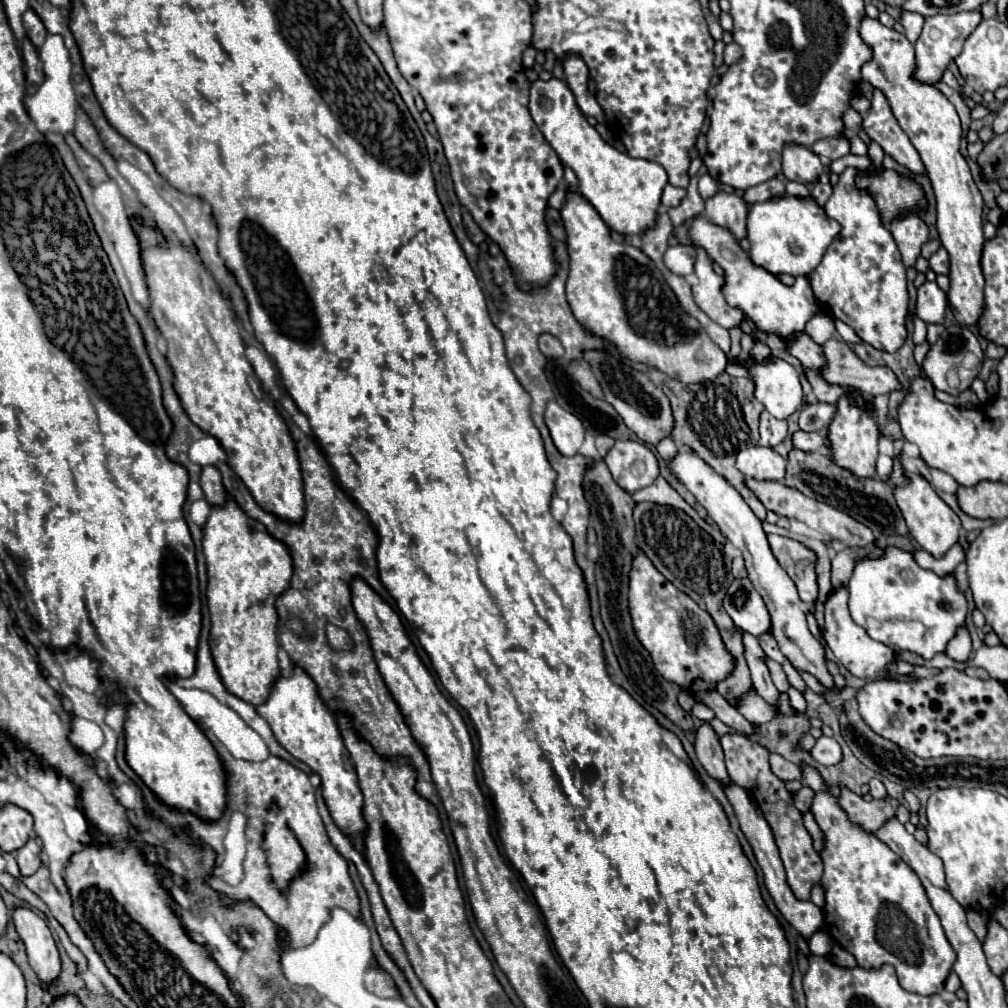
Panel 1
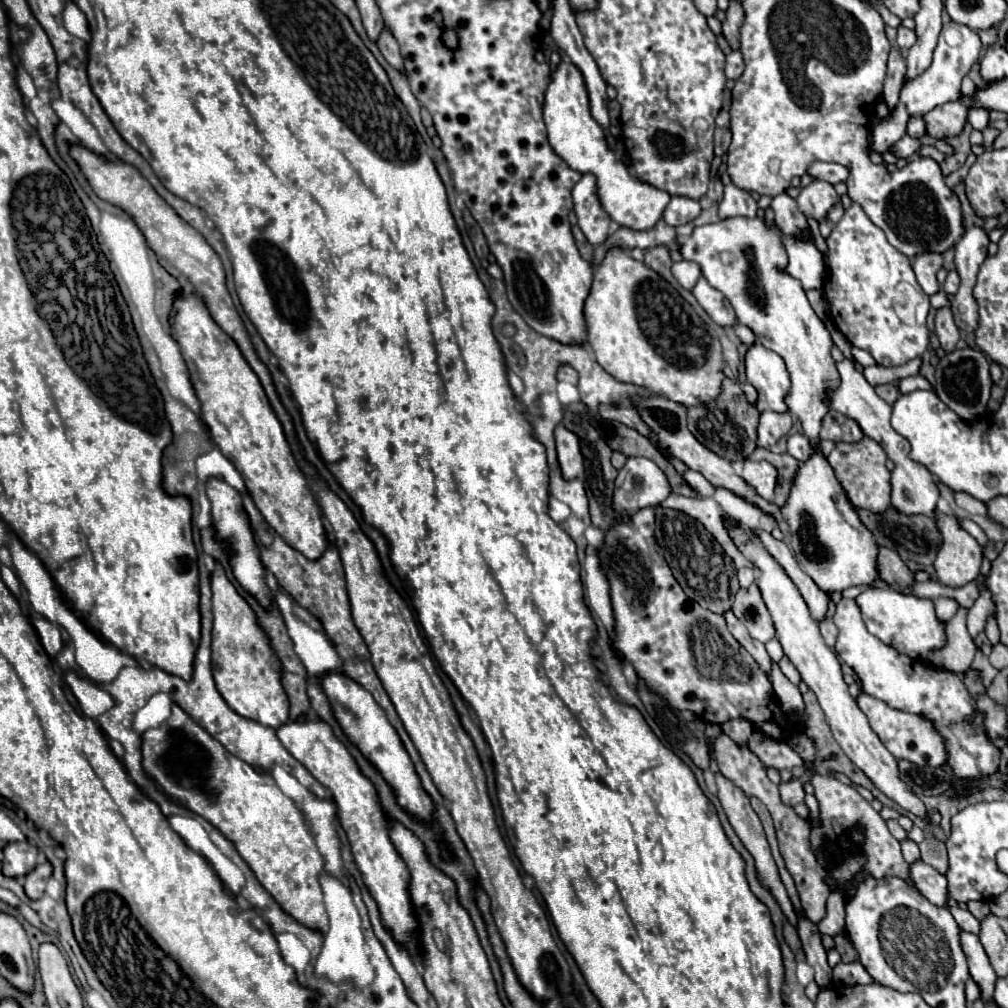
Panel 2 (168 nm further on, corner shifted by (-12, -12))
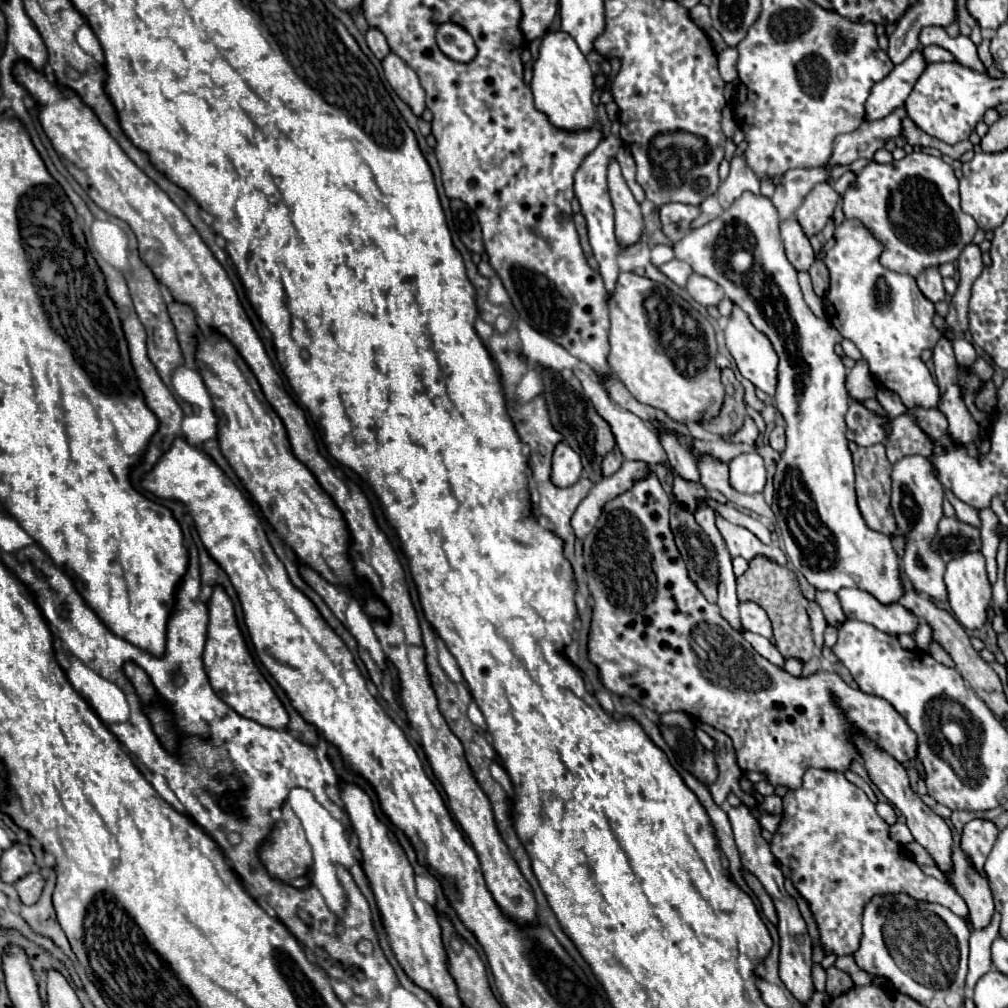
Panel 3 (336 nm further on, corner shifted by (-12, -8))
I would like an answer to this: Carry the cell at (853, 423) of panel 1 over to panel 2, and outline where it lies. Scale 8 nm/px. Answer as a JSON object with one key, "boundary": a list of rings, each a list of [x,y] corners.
{"boundary":[[[863,437],[859,443],[837,443],[837,447],[829,455],[829,463],[835,469],[837,479],[841,481],[843,489],[847,491],[849,499],[859,509],[869,509],[871,513],[885,513],[891,505],[891,485],[889,485],[889,469],[885,467],[887,455],[877,445],[877,441]]]}

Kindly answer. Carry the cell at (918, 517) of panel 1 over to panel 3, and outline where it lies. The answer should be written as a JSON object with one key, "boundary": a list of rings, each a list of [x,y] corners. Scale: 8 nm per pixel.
{"boundary":[[[969,551],[957,559],[951,559],[945,569],[945,585],[949,593],[949,605],[953,609],[955,619],[965,629],[979,629],[987,619],[987,607],[991,605],[991,585],[987,581],[985,557],[981,551]]]}

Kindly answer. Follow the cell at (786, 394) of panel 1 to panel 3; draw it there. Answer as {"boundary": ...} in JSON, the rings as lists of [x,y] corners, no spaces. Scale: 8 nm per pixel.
{"boundary":[[[733,307],[733,315],[725,327],[725,341],[727,341],[727,349],[733,355],[741,375],[747,377],[757,389],[765,391],[767,395],[775,395],[779,357],[777,357],[771,341],[761,331],[757,331],[753,327],[753,323],[749,321],[749,317],[745,317],[745,313],[741,313],[741,309],[737,309],[737,307]]]}

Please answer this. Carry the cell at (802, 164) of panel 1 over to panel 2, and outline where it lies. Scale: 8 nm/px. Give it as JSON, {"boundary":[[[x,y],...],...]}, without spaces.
{"boundary":[[[811,181],[807,187],[801,189],[797,197],[797,205],[805,217],[813,217],[817,221],[825,219],[829,209],[839,201],[839,195],[835,193],[833,185],[825,181]]]}

